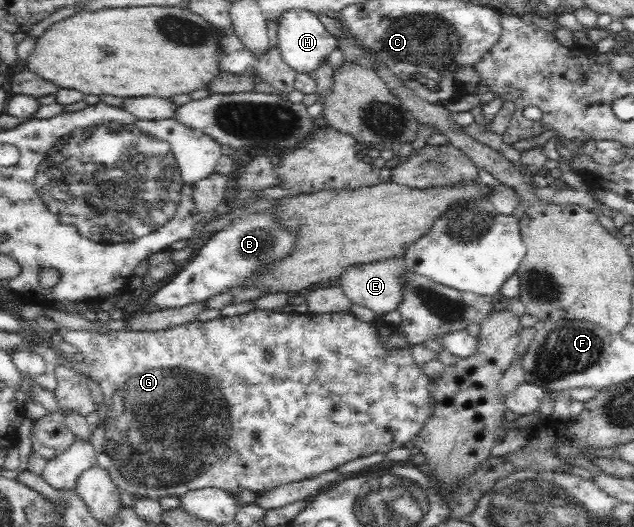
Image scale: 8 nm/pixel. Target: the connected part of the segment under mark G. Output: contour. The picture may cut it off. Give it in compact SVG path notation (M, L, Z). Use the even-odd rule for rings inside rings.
M249 311L246 314L242 314L240 316L232 316L232 318L214 318L214 320L208 320L208 322L198 322L198 321L190 321L185 324L172 327L166 330L158 330L158 331L126 331L125 329L118 331L92 331L91 329L82 329L82 330L58 330L56 333L57 339L64 340L69 342L70 344L74 344L76 346L77 352L83 356L83 359L78 362L74 360L72 357L63 358L61 356L57 356L54 353L49 353L47 355L47 363L51 366L51 368L56 368L58 365L65 366L66 368L71 368L80 375L82 378L91 380L100 386L100 392L102 392L102 396L104 398L104 403L99 410L99 424L98 428L92 429L93 434L91 438L91 445L94 447L94 450L97 454L97 463L98 466L106 469L108 471L111 483L116 487L116 490L119 492L120 503L122 506L126 504L129 506L131 504L131 500L134 498L147 498L148 500L157 500L160 502L162 498L166 498L166 496L177 496L180 497L182 494L186 494L188 491L196 491L202 488L208 487L218 487L226 490L226 492L230 493L232 496L237 496L237 494L244 490L244 488L250 488L255 493L259 493L260 491L272 490L277 486L282 486L283 484L288 484L291 482L296 482L305 478L312 478L313 476L318 476L323 472L328 472L330 470L335 470L338 467L342 466L345 462L349 460L354 460L366 455L371 455L374 453L382 453L384 454L386 451L396 448L396 446L403 446L408 441L412 440L413 436L417 434L418 431L424 427L426 417L429 415L429 412L433 410L433 400L430 398L430 389L428 389L428 380L420 374L420 368L414 364L412 357L410 356L410 344L408 340L405 339L404 332L400 332L396 326L390 330L388 328L388 324L385 322L376 322L376 328L372 326L372 324L364 324L364 322L360 322L360 320L351 312L330 312L328 314L279 314L272 311ZM388 342L392 342L392 364L370 364L370 362L382 362L382 360L388 360L384 354L388 354L388 352L384 352L386 350L386 346L388 346Z

